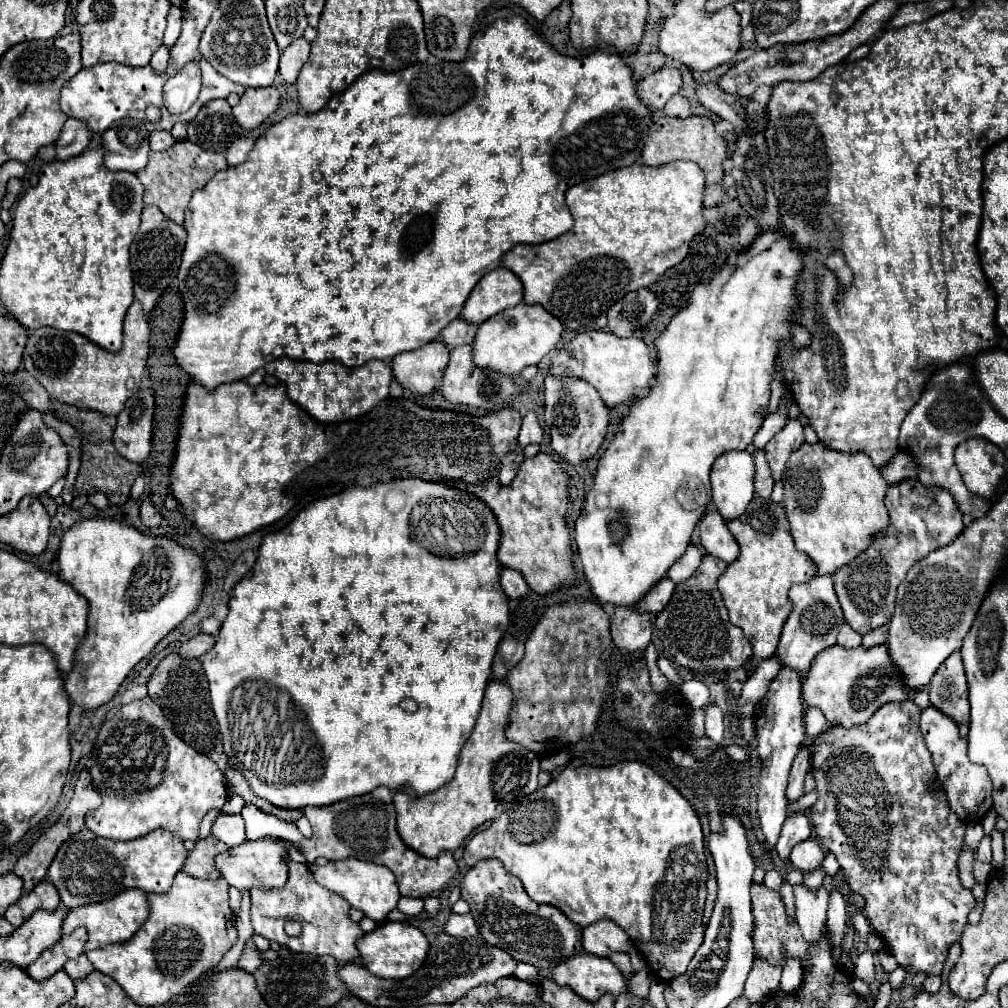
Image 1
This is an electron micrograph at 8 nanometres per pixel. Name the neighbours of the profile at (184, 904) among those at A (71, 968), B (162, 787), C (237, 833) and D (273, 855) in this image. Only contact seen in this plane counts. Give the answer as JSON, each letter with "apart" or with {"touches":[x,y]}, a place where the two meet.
{"A":{"touches":[89,961]},"B":"apart","C":"apart","D":{"touches":[225,880]}}

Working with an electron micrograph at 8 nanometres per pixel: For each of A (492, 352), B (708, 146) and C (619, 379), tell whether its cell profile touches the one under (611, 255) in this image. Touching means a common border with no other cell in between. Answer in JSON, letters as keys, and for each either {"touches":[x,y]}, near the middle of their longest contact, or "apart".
{"A":{"touches":[547,312]},"B":{"touches":[683,160]},"C":{"touches":[586,329]}}

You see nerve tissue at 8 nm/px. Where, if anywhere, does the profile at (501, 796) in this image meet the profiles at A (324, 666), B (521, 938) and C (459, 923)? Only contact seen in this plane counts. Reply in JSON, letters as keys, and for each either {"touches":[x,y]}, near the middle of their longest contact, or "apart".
{"A":{"touches":[457,755]},"B":"apart","C":"apart"}

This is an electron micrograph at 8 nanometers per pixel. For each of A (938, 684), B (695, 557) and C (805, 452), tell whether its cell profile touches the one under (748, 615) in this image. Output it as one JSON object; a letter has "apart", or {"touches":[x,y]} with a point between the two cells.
{"A":"apart","B":"apart","C":{"touches":[794,542]}}

